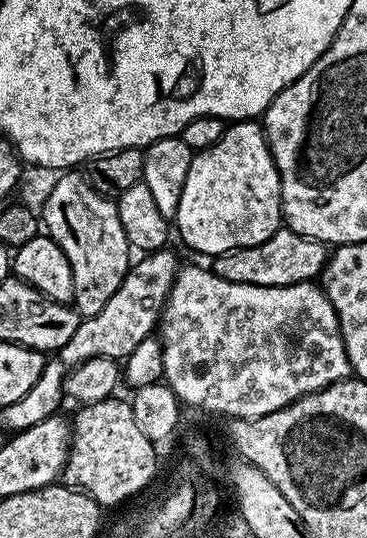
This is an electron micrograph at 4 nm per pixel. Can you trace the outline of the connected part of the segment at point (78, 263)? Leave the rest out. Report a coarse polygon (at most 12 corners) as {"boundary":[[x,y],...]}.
{"boundary":[[69,169],[40,208],[94,315],[129,274],[116,202]]}

